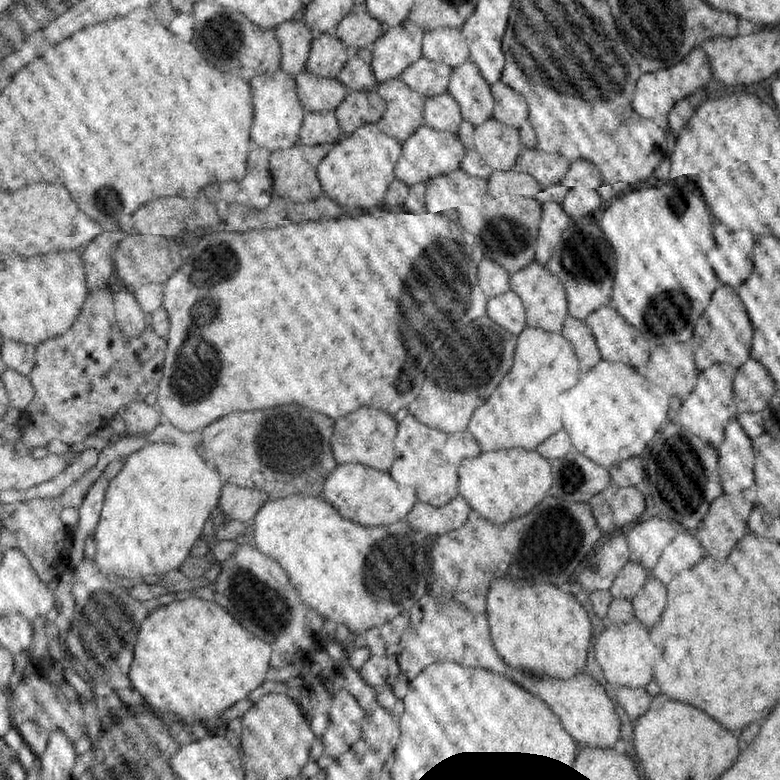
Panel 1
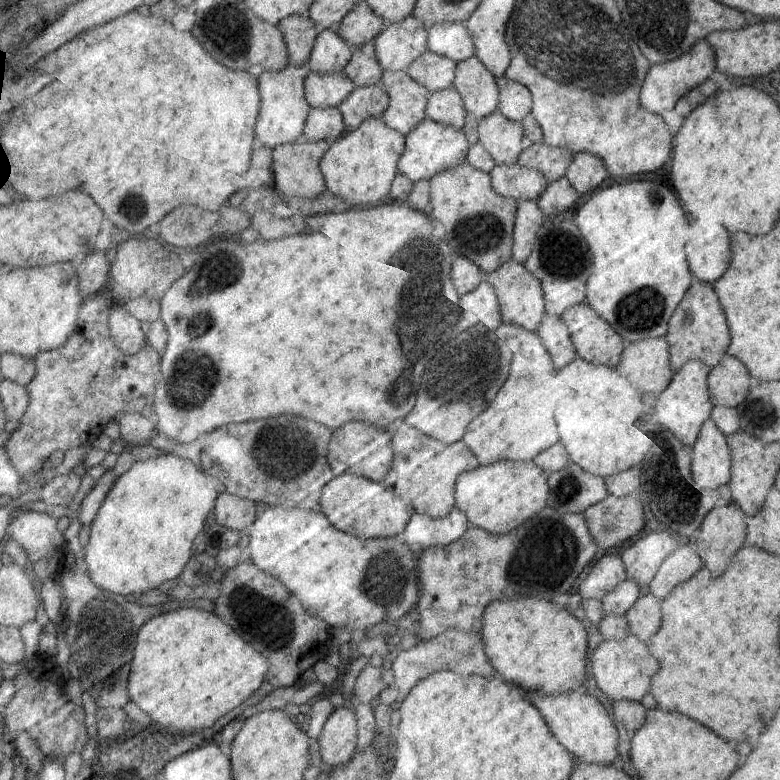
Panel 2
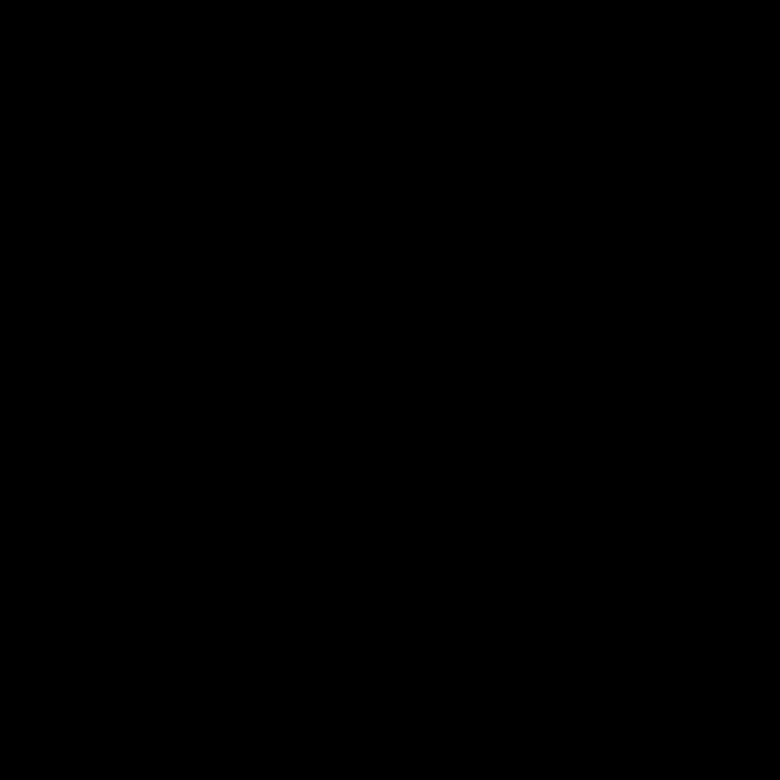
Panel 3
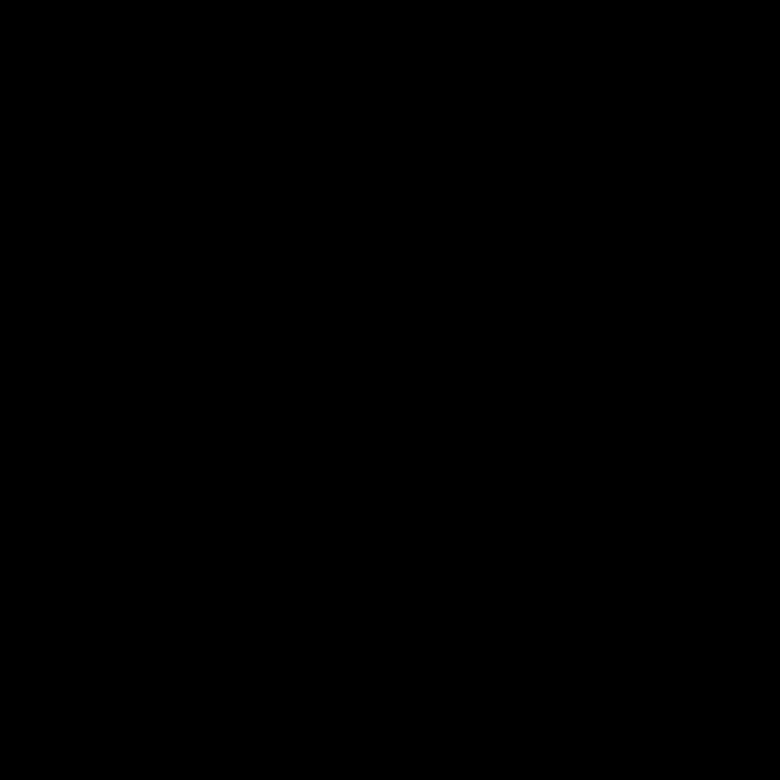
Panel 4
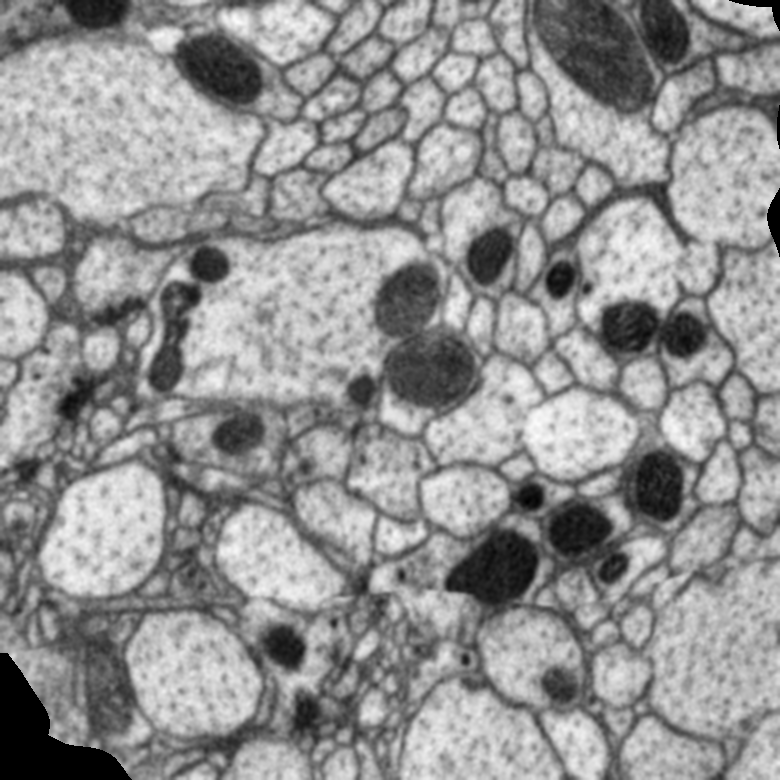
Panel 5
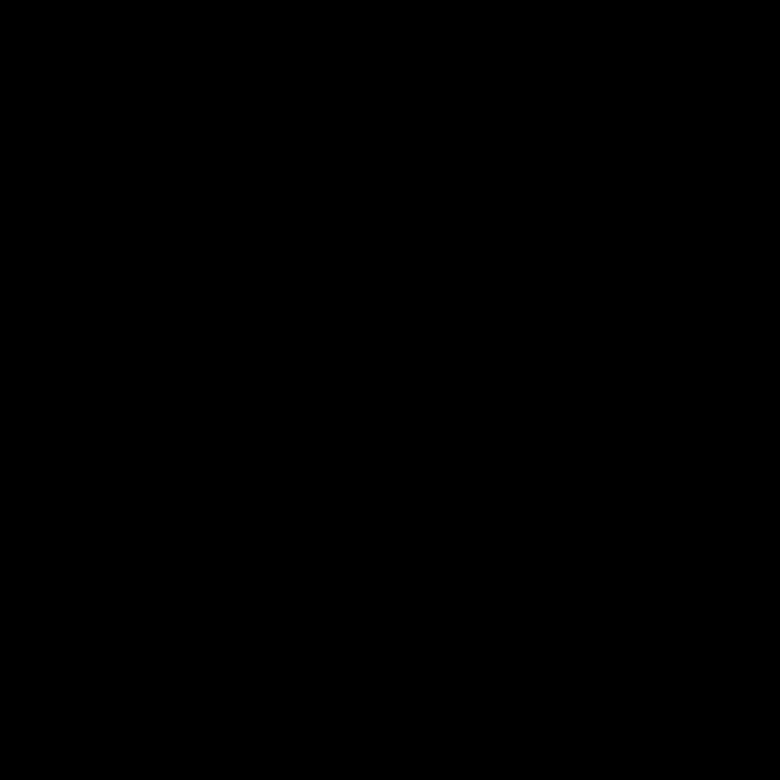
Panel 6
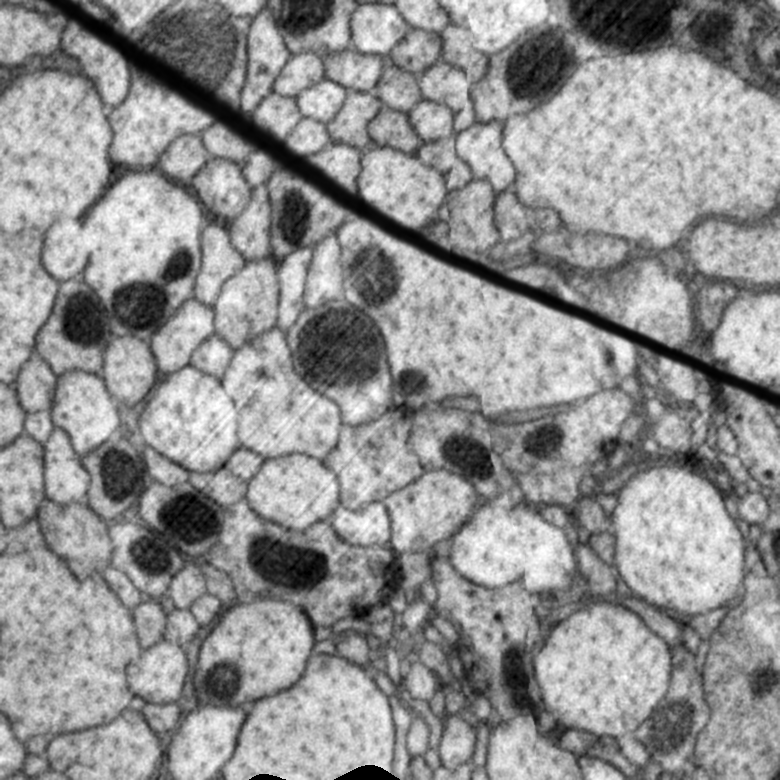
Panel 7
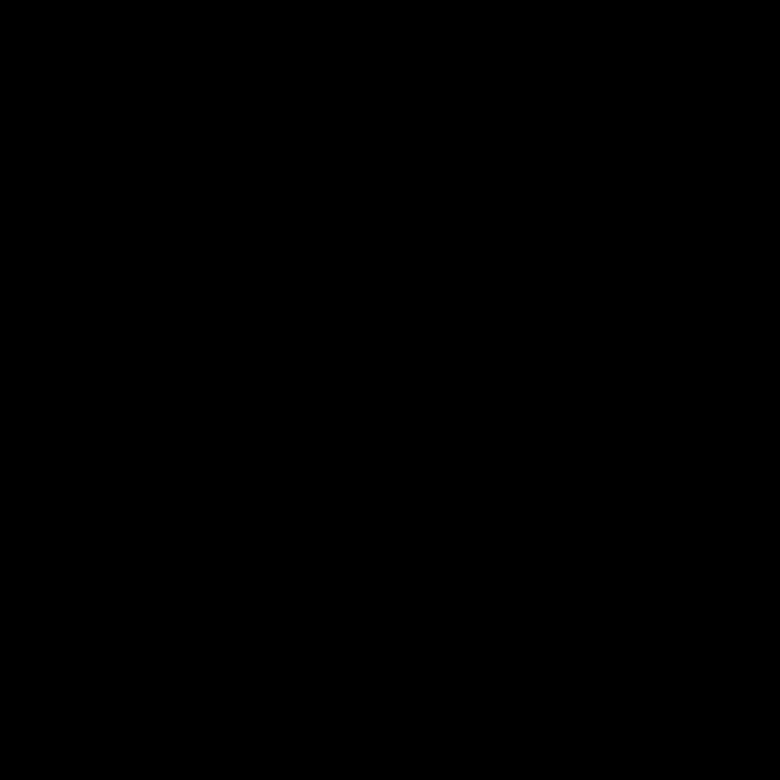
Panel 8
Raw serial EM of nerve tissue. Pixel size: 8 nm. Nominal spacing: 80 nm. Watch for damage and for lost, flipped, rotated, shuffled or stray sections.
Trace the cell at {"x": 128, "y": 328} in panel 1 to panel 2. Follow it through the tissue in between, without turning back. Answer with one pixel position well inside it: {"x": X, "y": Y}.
{"x": 126, "y": 332}

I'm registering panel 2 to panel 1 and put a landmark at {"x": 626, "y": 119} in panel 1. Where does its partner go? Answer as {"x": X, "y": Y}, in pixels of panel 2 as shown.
{"x": 629, "y": 111}

